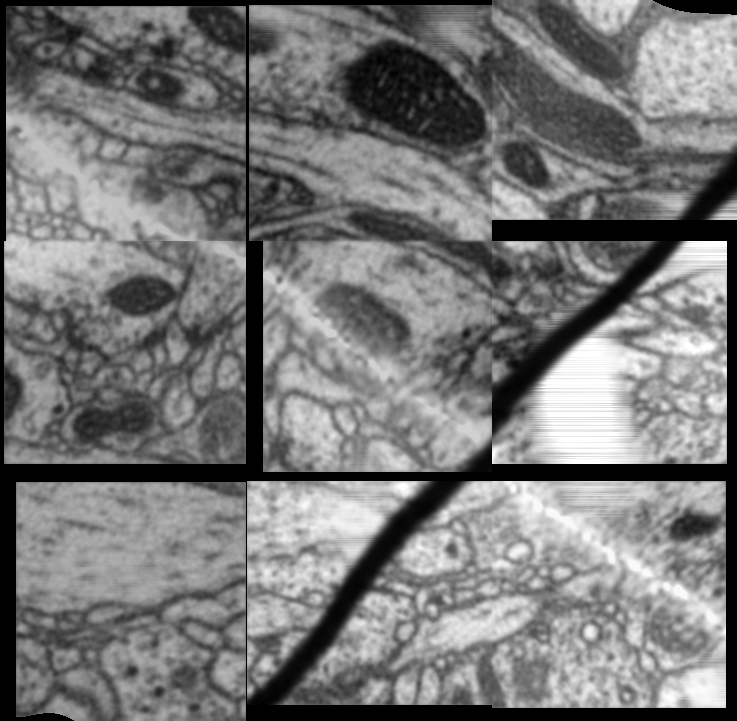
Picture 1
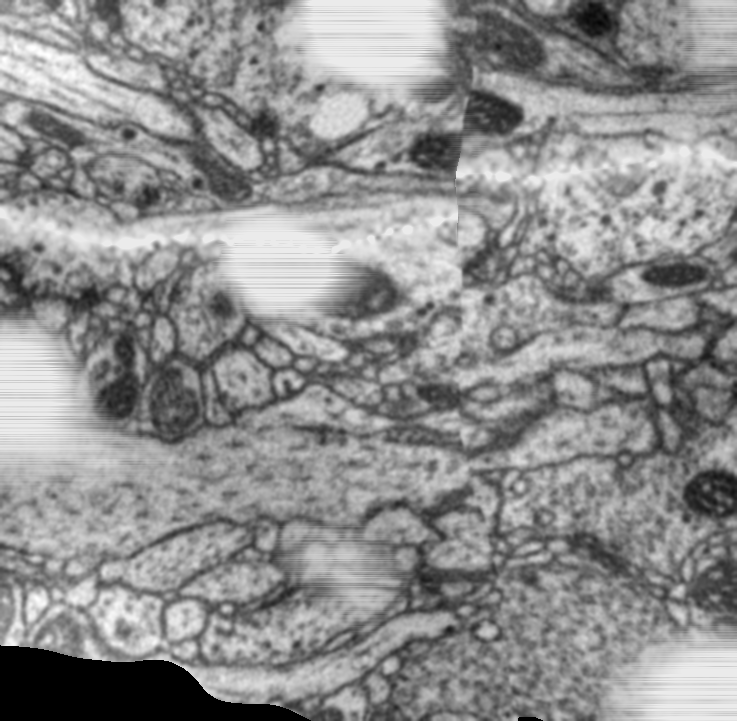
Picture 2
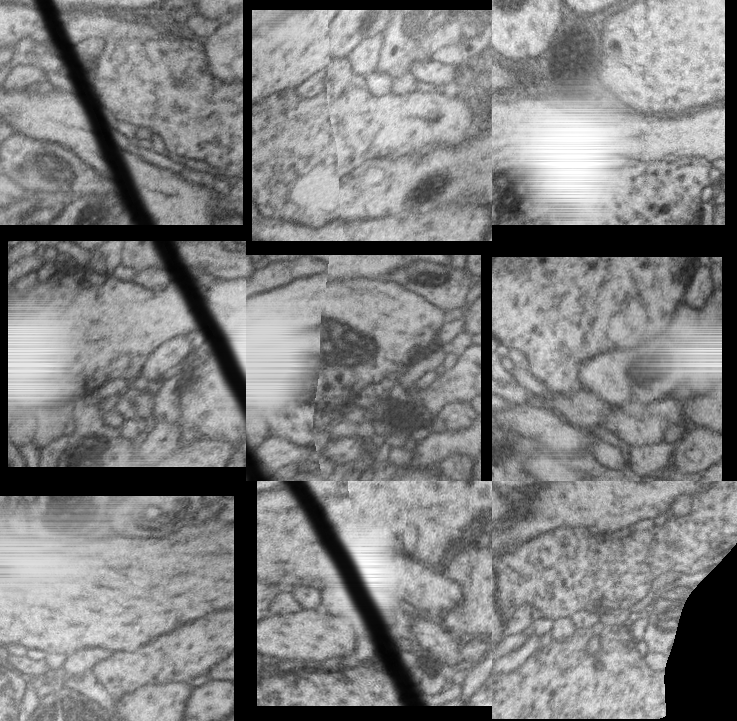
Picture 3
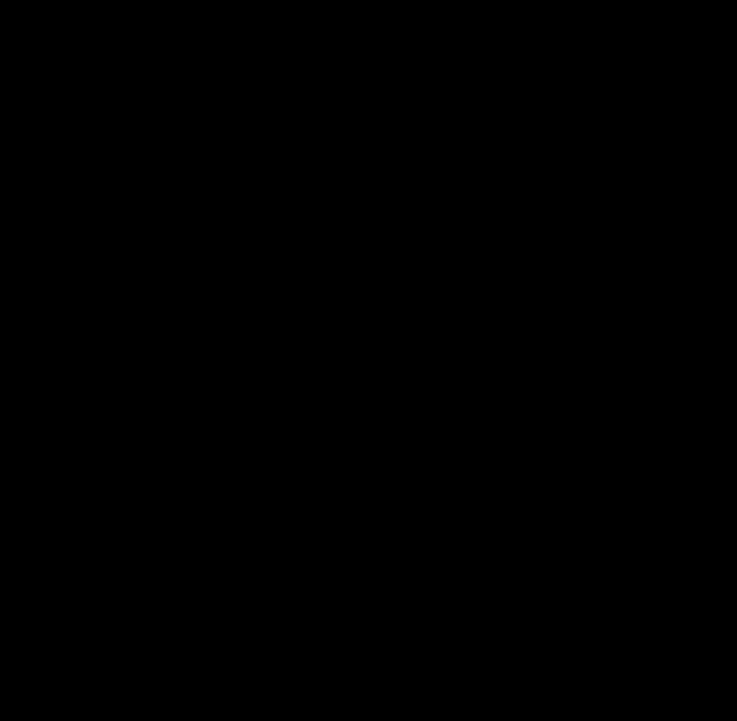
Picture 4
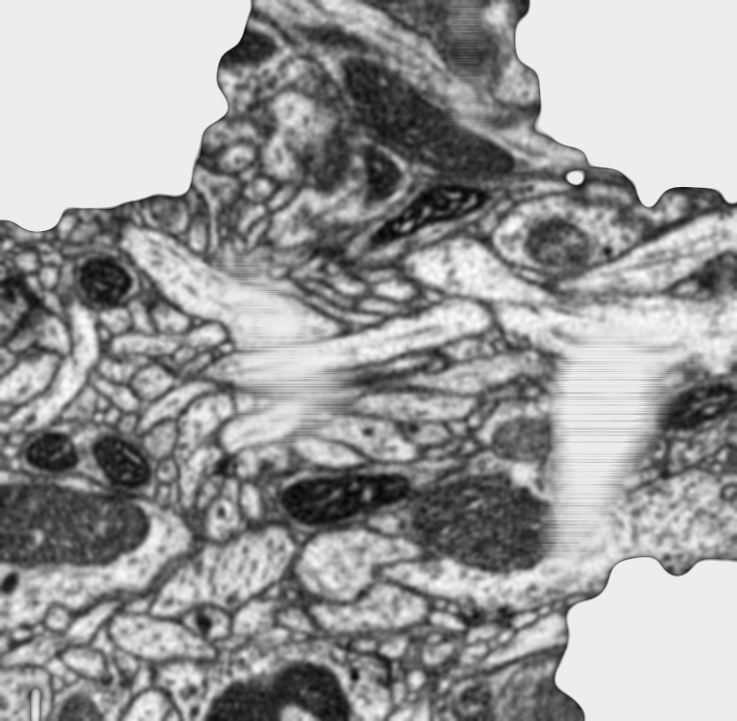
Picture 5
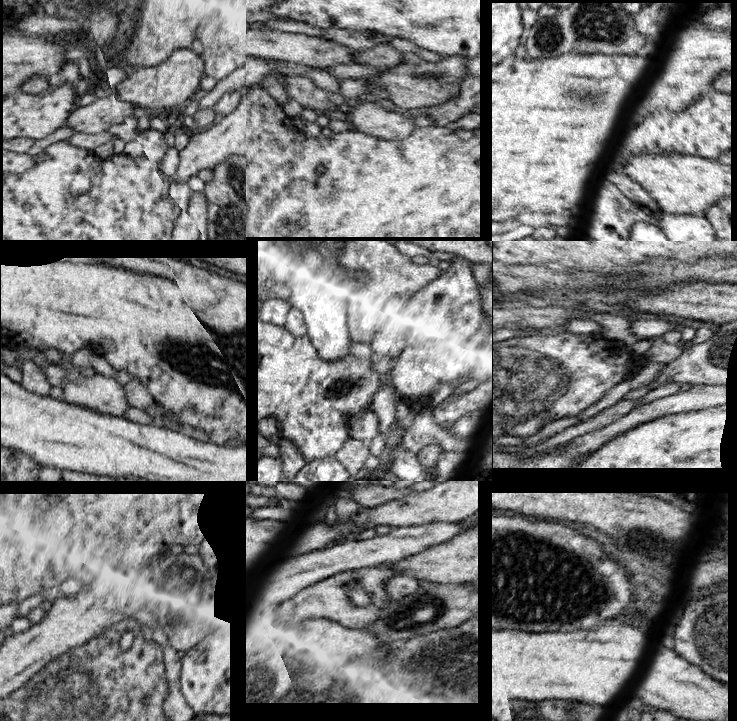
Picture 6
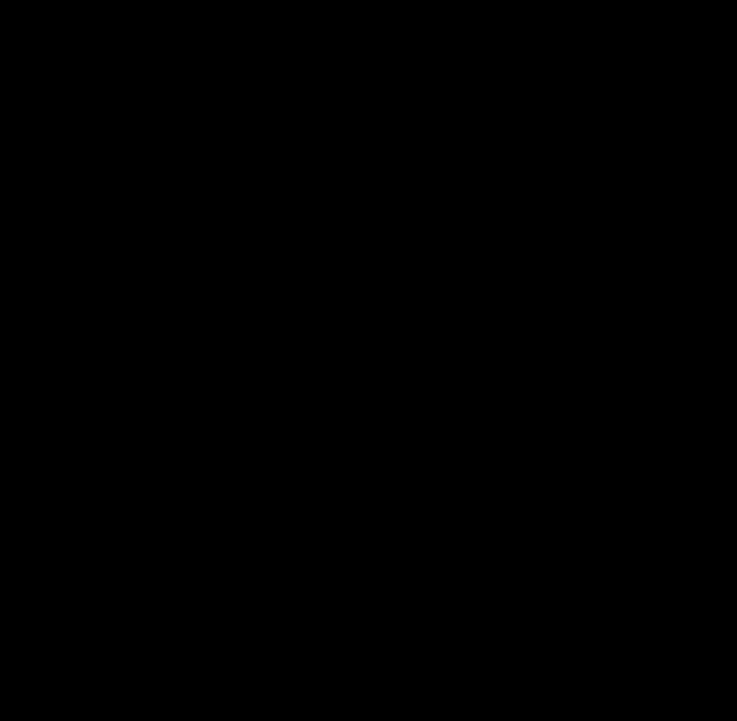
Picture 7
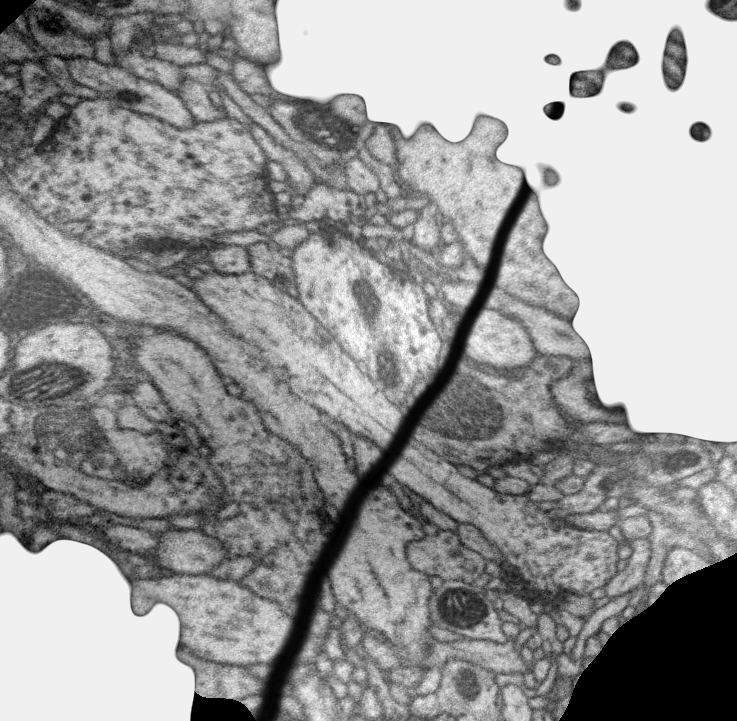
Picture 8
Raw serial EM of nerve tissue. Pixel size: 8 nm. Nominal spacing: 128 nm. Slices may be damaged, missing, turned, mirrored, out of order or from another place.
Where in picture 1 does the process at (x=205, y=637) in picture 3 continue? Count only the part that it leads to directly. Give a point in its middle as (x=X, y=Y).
(x=290, y=578)

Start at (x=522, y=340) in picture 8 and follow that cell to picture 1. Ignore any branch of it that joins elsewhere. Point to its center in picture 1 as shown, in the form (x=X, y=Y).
(x=311, y=440)

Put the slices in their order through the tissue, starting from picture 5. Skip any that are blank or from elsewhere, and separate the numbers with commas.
5, 6, 1, 2, 3, 8

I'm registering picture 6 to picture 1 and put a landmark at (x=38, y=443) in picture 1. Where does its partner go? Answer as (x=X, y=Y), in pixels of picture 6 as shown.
(x=508, y=66)

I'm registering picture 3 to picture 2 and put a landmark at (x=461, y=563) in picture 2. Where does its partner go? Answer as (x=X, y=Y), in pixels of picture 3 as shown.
(x=465, y=619)

